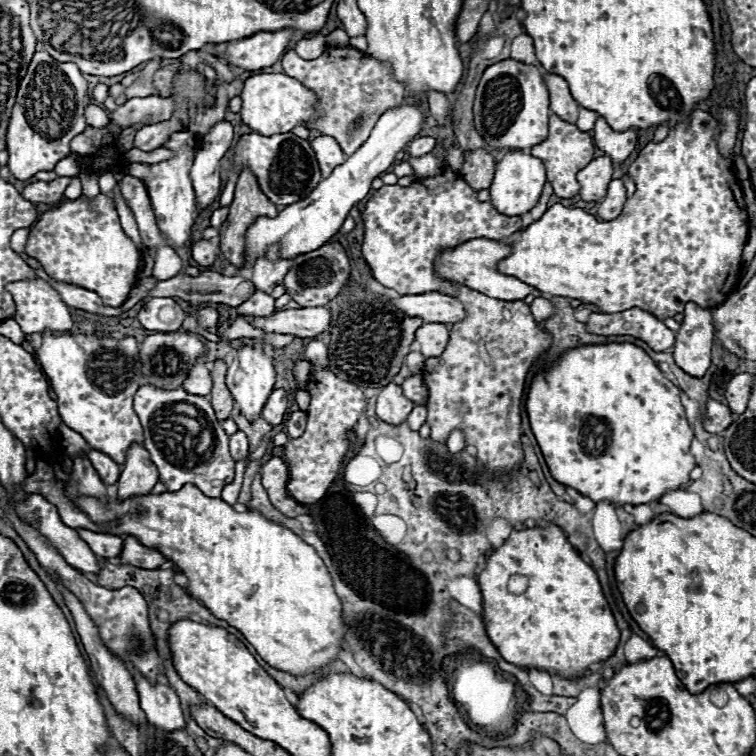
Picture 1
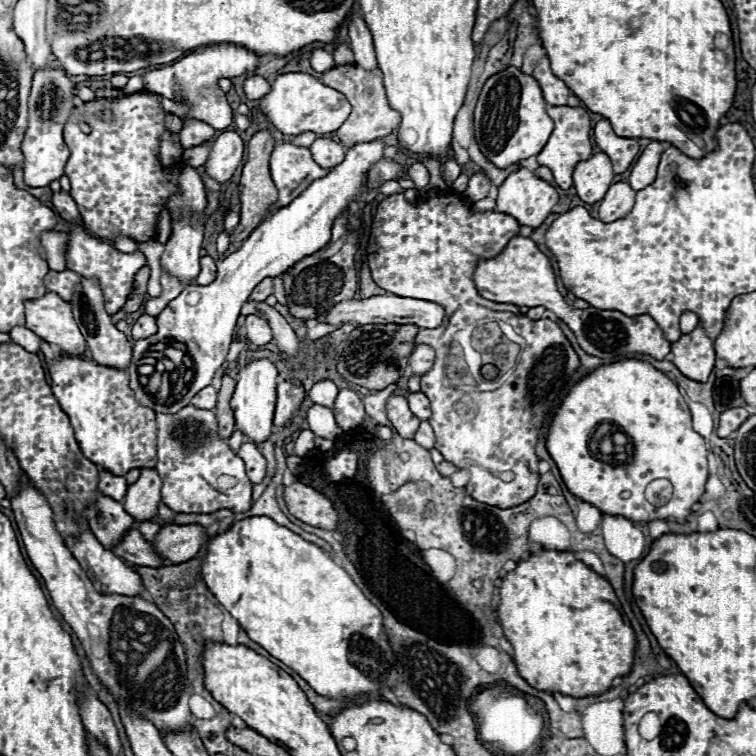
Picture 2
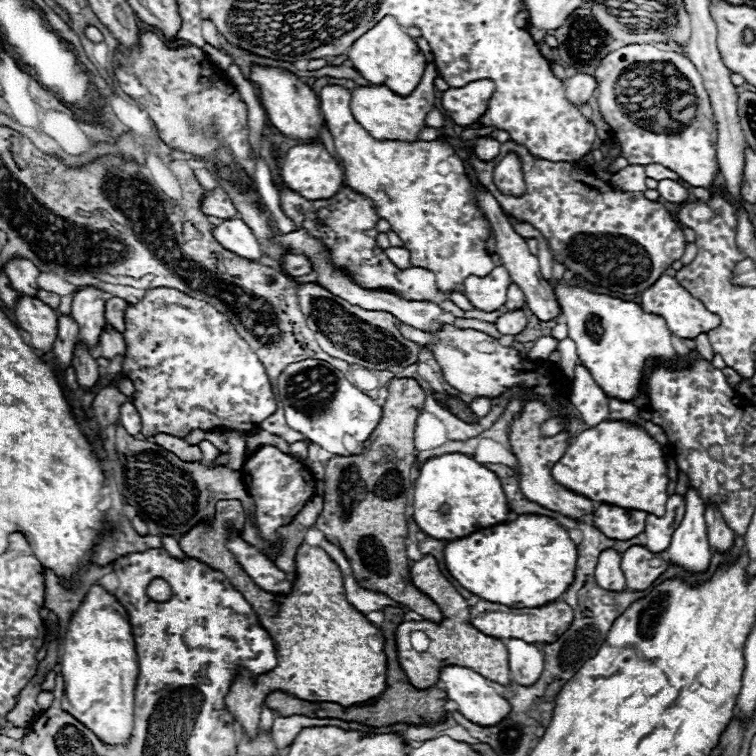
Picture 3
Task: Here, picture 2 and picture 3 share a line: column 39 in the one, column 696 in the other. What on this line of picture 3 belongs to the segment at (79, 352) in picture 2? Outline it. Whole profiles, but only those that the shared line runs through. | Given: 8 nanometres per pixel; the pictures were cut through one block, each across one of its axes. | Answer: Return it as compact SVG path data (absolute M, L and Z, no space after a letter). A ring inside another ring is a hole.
M662 274L650 288L646 288L640 294L640 300L640 306L646 312L664 318L668 330L680 338L696 338L700 332L708 332L720 324L720 318L716 314L706 310L706 306L698 298L694 298L686 288L682 288L672 276L666 274Z

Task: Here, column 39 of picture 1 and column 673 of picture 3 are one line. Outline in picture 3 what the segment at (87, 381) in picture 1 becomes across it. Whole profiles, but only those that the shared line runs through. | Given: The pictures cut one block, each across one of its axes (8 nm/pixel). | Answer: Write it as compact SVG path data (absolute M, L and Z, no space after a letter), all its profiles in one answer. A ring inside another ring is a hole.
M564 278L554 284L554 294L562 310L562 320L568 326L568 338L576 342L580 362L608 396L632 400L640 394L642 372L648 362L676 360L676 350L670 344L670 330L664 320L644 312L638 304L590 292Z

